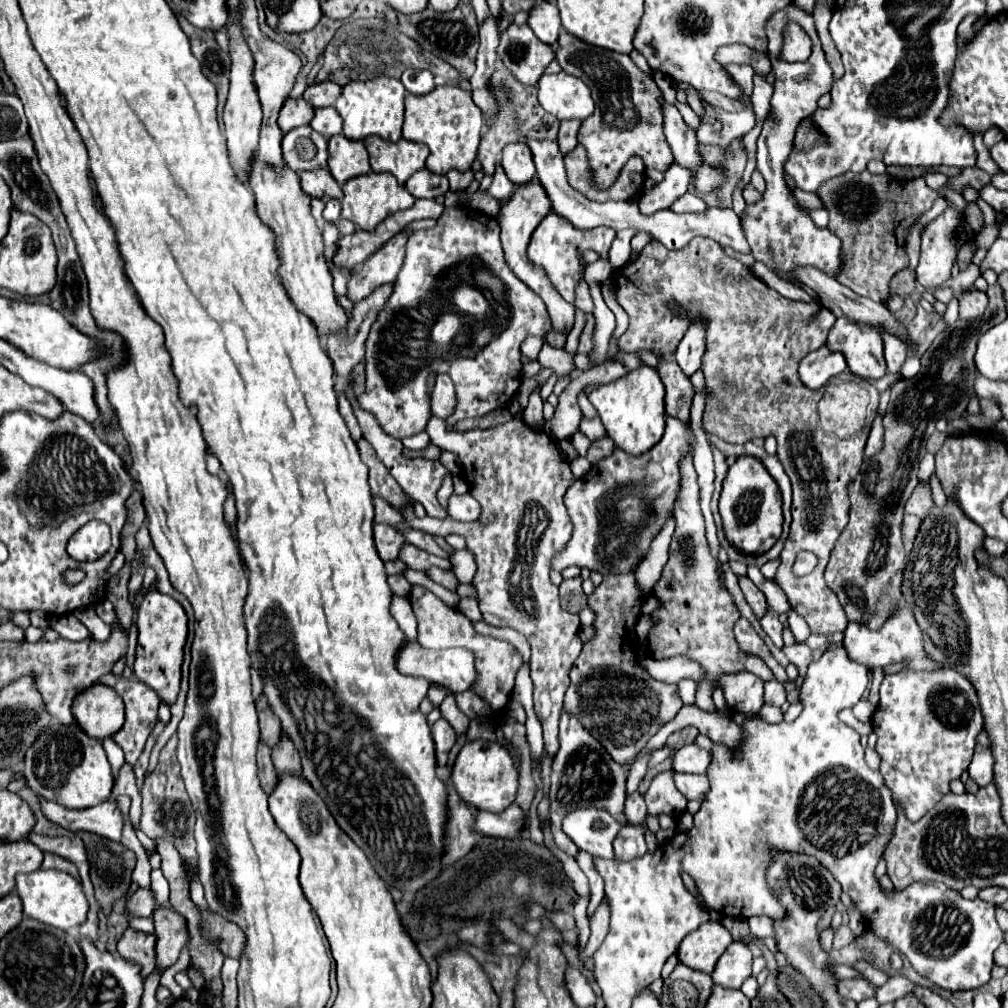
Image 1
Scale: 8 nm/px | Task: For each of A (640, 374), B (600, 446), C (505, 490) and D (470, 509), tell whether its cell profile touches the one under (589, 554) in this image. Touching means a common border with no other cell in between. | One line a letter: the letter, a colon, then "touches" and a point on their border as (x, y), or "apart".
A: touches (650, 448)
B: touches (604, 457)
C: touches (570, 521)
D: apart

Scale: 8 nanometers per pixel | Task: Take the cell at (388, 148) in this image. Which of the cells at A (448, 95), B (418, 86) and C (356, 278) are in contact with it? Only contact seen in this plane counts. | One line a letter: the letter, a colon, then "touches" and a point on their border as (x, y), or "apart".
A: touches (422, 143)
B: apart
C: apart

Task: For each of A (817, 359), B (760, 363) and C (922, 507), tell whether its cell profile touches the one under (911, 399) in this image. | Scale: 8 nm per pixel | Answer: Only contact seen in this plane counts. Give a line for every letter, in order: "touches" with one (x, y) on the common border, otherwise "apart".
A: apart
B: touches (836, 542)
C: touches (908, 498)

